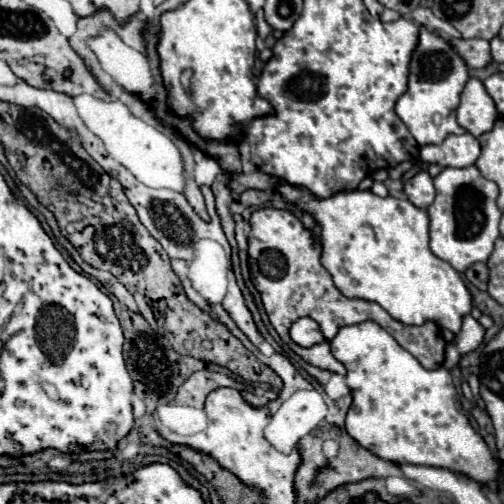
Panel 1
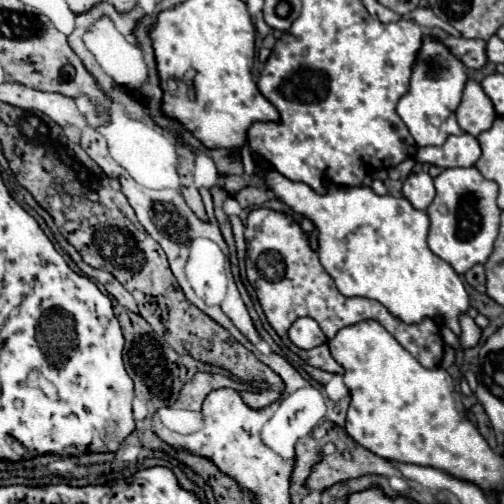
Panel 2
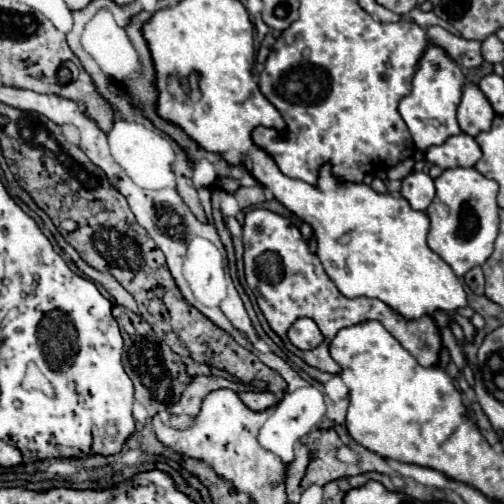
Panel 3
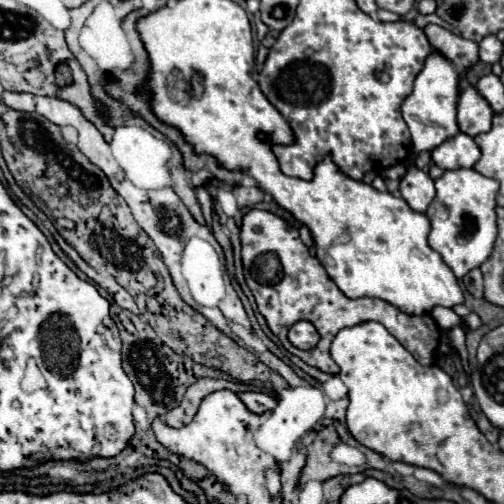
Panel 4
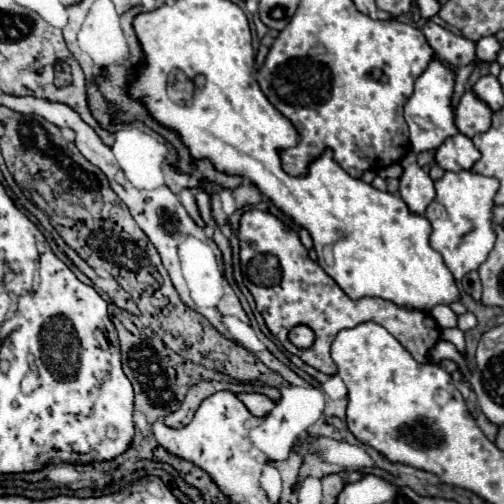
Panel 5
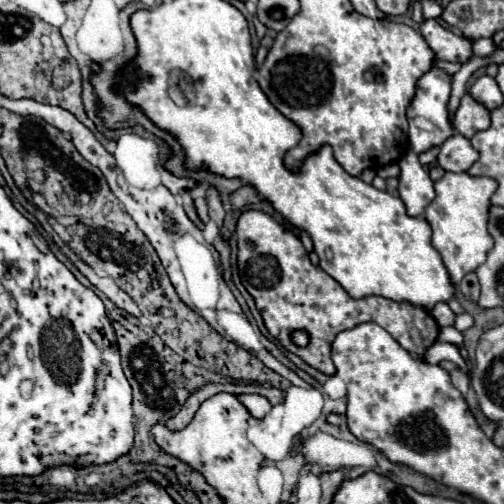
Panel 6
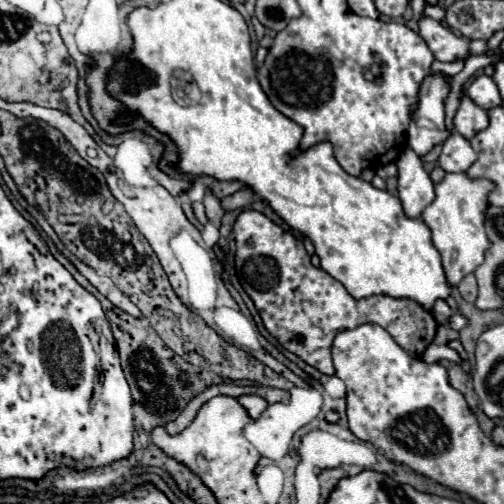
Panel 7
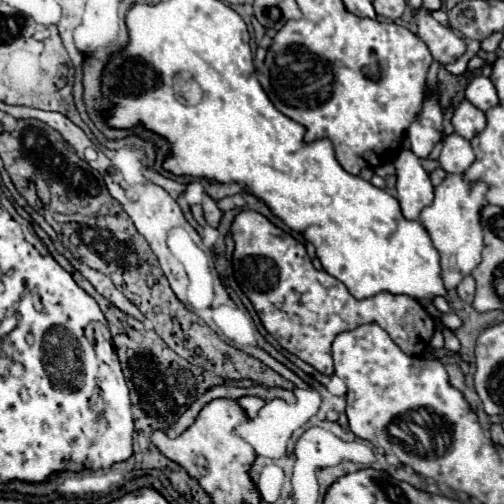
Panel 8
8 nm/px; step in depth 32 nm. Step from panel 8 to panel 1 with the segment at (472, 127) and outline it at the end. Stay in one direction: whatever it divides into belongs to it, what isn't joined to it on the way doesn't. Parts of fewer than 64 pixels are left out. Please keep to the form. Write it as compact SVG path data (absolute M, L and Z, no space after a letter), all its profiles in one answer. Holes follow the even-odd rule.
M470 78L466 82L460 94L460 104L456 108L456 114L458 114L458 124L476 138L494 128L494 122L498 120L498 110L492 96L488 96L482 80Z

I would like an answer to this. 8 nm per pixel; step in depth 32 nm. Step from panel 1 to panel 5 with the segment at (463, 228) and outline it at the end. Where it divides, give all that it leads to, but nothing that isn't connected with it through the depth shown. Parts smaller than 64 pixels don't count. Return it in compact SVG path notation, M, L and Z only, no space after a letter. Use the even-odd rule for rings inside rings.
M472 170L444 172L444 176L436 180L436 198L426 208L424 216L432 224L430 246L442 254L444 264L454 274L456 282L460 282L464 274L478 270L478 266L488 258L494 248L496 234L492 228L492 208L496 192L496 178L488 178Z

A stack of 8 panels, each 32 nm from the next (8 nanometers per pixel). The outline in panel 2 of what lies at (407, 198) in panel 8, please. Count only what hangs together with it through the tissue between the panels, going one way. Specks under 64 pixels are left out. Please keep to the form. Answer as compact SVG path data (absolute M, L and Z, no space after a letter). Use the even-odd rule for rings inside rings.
M418 172L418 174L408 176L404 180L402 192L410 200L410 204L418 210L426 210L436 196L434 184L432 184L432 178L430 178L428 172Z

